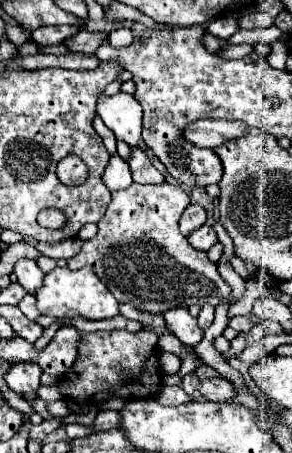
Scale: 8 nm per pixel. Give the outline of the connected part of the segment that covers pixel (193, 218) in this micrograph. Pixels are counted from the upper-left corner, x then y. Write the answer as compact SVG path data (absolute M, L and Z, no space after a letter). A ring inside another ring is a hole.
M189 205L185 211L183 211L183 217L179 221L179 227L181 227L181 233L183 235L189 235L193 233L195 229L199 229L203 223L205 223L205 209L201 205Z

